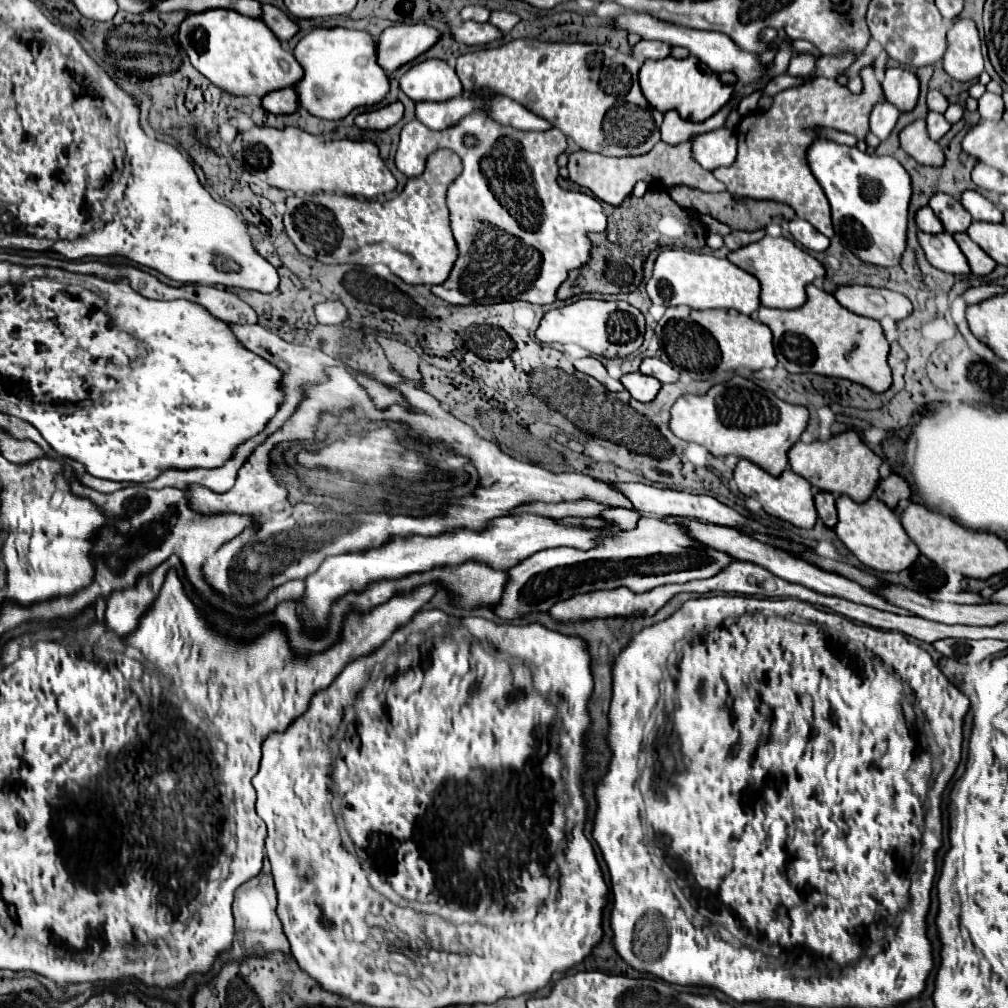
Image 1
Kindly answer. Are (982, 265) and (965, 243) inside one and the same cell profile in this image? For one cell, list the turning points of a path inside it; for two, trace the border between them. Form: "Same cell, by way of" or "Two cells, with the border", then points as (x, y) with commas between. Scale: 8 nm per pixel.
Same cell, by way of (974, 256)

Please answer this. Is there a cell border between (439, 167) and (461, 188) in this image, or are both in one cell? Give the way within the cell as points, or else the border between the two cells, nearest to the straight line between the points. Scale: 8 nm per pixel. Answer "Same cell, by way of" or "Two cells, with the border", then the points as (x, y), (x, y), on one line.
Two cells, with the border (461, 161), (462, 172), (458, 175), (458, 178), (454, 179), (454, 182), (450, 185), (450, 188), (448, 189), (448, 198), (446, 199), (446, 201)

